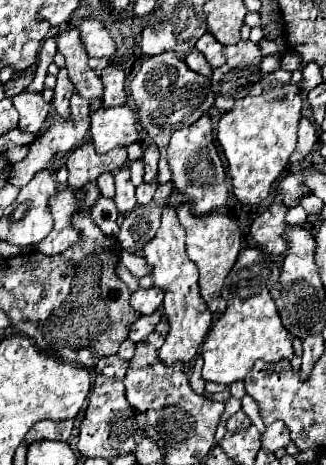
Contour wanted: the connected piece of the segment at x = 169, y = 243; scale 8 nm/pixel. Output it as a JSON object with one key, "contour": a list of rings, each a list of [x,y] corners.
{"contour":[[[171,205],[163,207],[161,227],[157,229],[155,237],[143,247],[143,257],[145,257],[147,265],[151,267],[149,277],[153,279],[153,285],[165,291],[163,309],[165,309],[165,315],[169,321],[169,333],[167,333],[167,339],[165,339],[161,351],[159,351],[159,357],[167,365],[171,365],[175,361],[181,361],[187,365],[199,353],[199,345],[211,327],[213,315],[207,309],[207,305],[203,305],[203,299],[199,295],[197,269],[195,269],[195,263],[187,257],[185,229],[177,223],[175,207],[171,207]]]}

